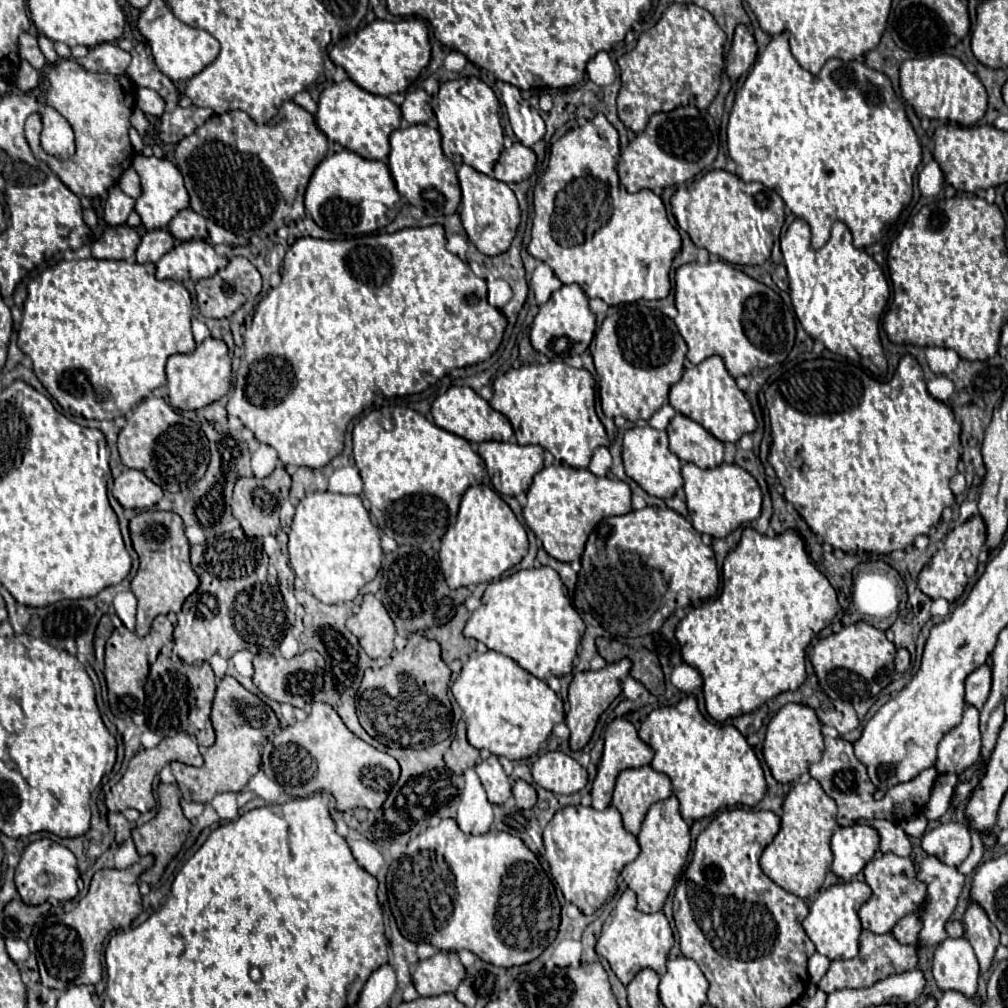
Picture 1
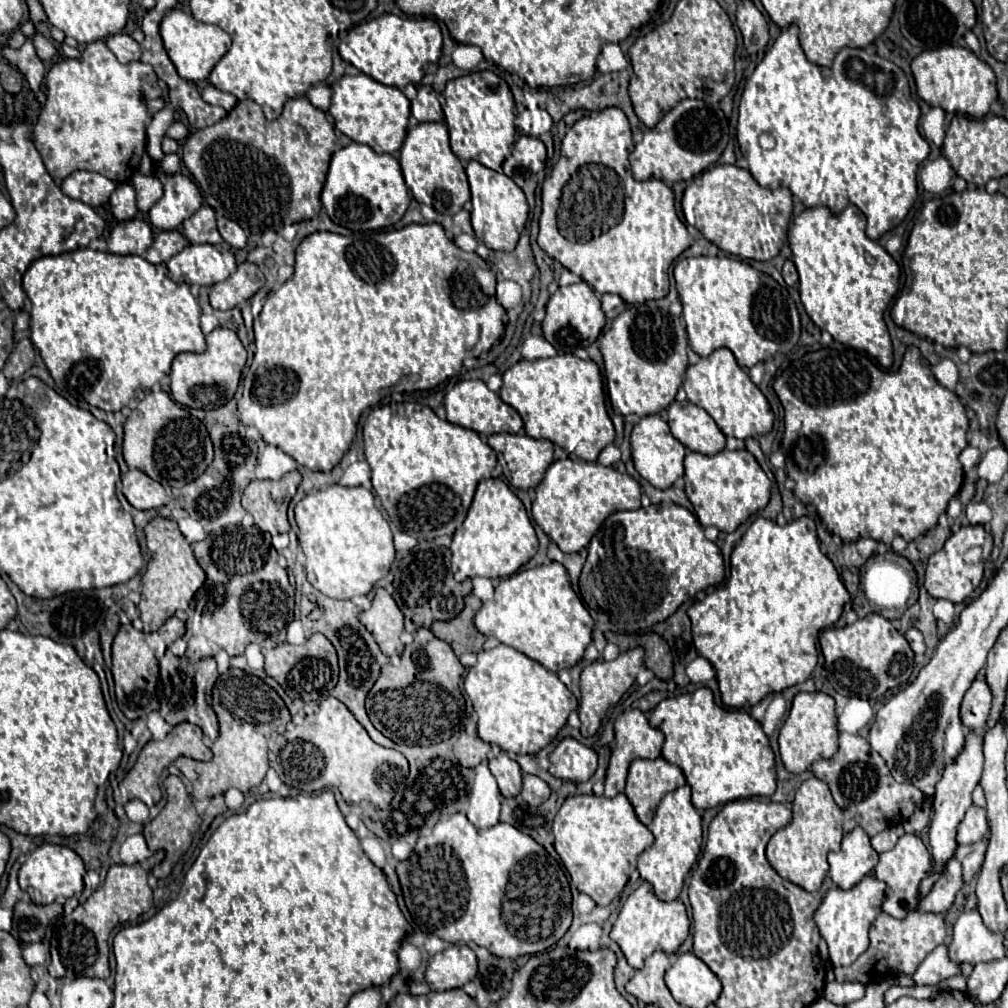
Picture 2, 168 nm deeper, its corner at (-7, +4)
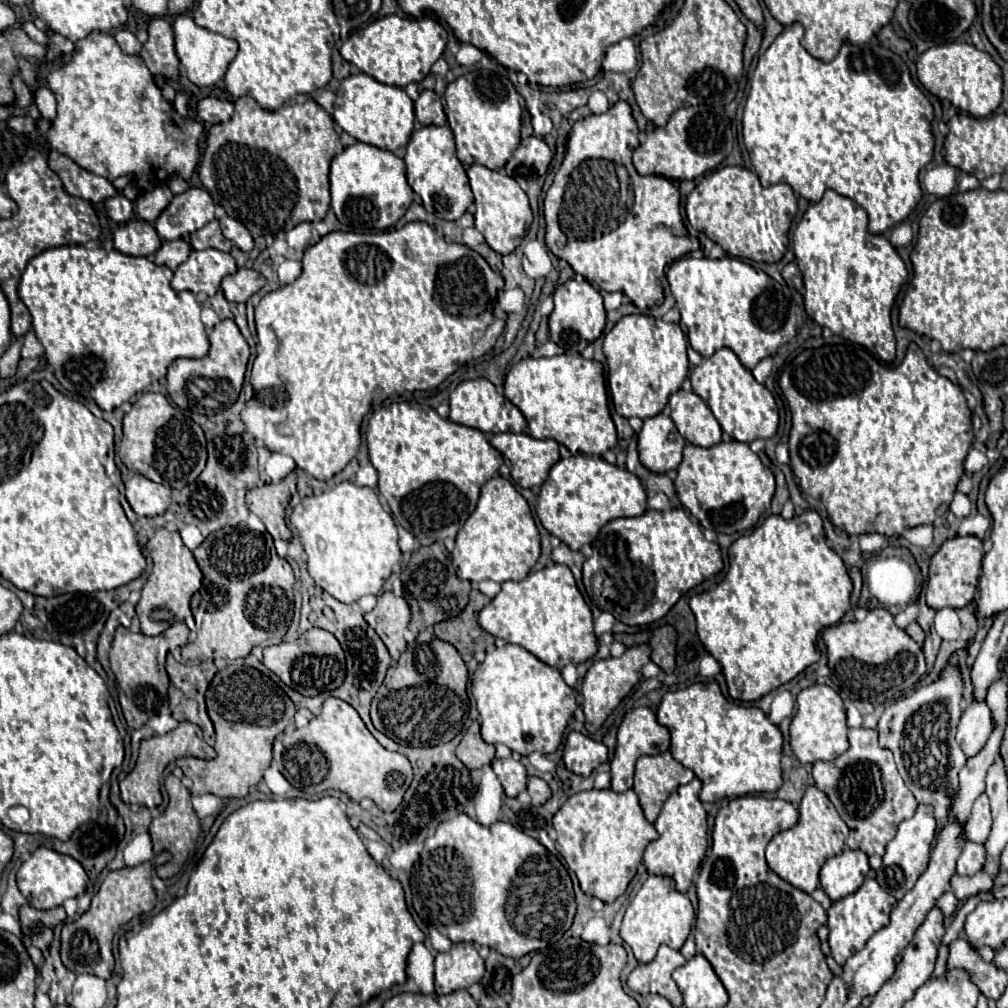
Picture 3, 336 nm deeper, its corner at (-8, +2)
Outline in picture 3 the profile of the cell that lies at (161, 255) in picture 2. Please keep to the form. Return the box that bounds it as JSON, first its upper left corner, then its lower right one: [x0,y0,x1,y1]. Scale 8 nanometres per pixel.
[155,239,191,271]

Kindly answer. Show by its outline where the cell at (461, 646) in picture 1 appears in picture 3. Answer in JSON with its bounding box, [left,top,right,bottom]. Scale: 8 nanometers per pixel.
[435,591,495,655]

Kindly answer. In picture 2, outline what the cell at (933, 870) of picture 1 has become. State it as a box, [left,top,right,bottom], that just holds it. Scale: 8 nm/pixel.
[954,835,988,883]

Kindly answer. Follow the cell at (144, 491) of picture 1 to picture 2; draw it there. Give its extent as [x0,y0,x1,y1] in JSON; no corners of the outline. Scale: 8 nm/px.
[122,469,172,509]

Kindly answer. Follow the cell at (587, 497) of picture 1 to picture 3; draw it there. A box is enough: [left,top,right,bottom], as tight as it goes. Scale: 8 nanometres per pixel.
[535,455,647,551]

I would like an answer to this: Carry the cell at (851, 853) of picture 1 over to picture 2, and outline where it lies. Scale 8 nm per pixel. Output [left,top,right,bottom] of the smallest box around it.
[828,827,878,889]

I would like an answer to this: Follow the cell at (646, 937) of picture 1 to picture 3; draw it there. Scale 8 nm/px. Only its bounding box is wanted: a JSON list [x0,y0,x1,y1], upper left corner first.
[621,875,695,963]

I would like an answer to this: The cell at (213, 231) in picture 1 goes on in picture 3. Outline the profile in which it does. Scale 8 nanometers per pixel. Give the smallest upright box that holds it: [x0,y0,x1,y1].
[221,217,253,251]

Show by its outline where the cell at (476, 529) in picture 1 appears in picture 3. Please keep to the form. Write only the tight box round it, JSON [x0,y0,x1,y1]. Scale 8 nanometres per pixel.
[451,475,541,583]

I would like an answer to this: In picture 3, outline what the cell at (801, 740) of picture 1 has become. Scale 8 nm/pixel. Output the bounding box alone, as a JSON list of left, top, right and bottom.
[791,685,849,763]

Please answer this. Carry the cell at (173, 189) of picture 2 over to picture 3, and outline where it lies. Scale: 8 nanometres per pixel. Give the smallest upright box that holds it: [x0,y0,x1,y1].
[155,187,215,239]

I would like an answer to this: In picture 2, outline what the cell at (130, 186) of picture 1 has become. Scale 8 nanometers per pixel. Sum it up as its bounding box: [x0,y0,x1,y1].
[132,173,162,213]

